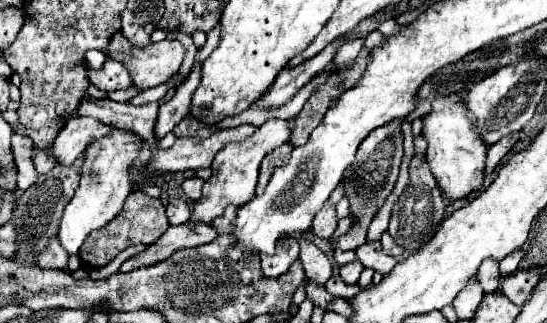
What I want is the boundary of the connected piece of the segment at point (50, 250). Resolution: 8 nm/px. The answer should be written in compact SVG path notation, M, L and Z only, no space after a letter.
M52 237L46 245L44 251L36 253L36 265L38 267L48 267L48 269L68 269L68 255L62 249L62 245L58 243L57 237Z

